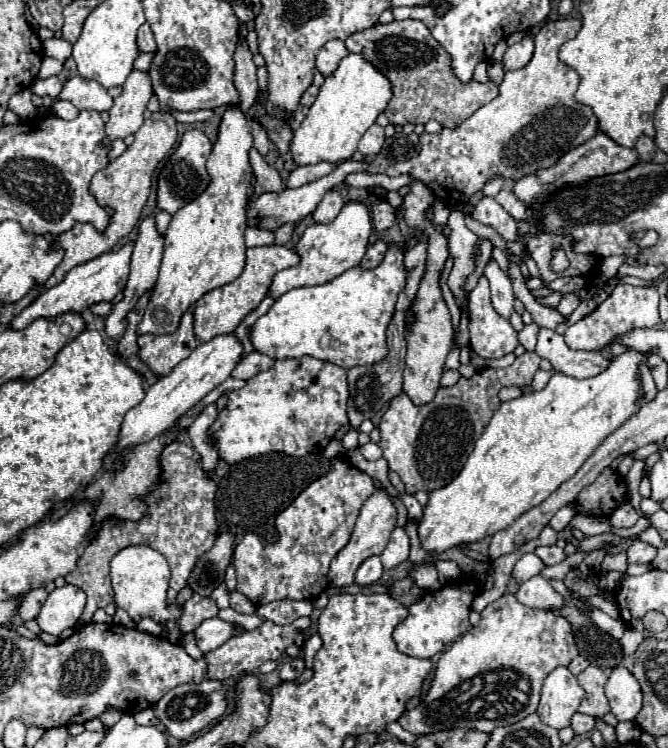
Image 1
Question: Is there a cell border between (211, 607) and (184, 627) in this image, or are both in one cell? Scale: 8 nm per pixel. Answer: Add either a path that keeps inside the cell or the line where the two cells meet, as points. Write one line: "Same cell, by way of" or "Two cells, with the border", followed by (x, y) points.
Same cell, by way of (198, 616)

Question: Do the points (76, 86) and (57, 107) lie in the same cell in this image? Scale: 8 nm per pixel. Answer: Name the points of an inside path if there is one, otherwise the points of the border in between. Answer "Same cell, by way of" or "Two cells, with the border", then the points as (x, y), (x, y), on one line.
Two cells, with the border (58, 98), (70, 101), (73, 105), (75, 105), (75, 107), (80, 112)

